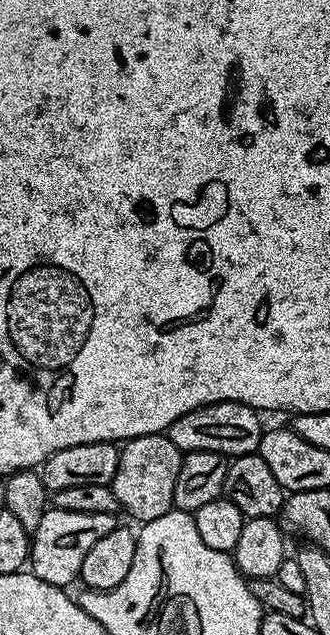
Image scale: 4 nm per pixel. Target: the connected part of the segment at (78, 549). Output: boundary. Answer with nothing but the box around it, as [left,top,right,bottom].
[31,507,119,587]

